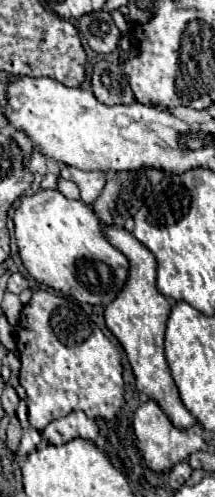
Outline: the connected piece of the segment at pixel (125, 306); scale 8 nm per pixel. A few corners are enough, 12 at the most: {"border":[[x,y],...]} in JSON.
{"border":[[113,226],[129,280],[105,308],[137,390],[179,430],[183,406],[163,354],[171,302],[155,286],[155,256]]}

